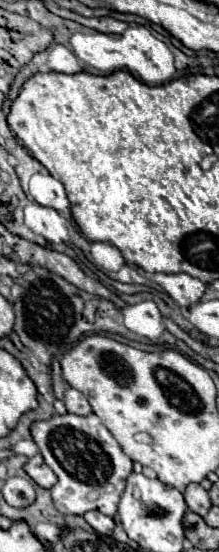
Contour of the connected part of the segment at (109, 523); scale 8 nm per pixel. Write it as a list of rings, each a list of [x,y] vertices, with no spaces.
[[[90,511],[90,513],[84,515],[84,519],[86,519],[86,523],[88,523],[94,531],[98,531],[100,535],[110,535],[112,529],[114,529],[114,519],[108,517],[108,515],[104,515],[104,513]]]

